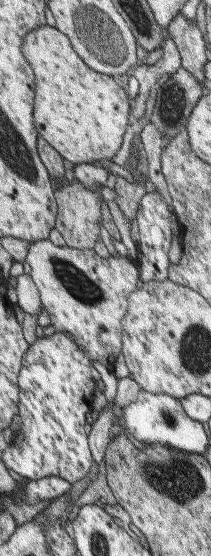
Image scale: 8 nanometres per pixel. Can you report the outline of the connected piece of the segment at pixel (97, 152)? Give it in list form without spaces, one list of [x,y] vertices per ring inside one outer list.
[[[42,25],[26,36],[23,46],[36,76],[34,126],[38,134],[61,156],[76,164],[114,158],[124,144],[130,120],[130,96],[112,76],[92,70],[74,52],[71,38],[56,27]]]

